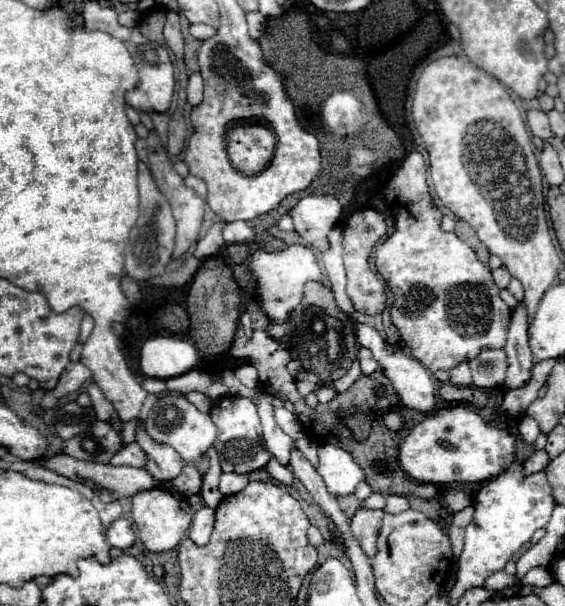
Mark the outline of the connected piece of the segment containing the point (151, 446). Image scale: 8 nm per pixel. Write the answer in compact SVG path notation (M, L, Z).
M137 423L135 429L135 441L147 455L145 469L155 477L157 481L171 481L175 479L181 469L185 467L185 461L179 457L179 453L171 445L163 445L157 441L151 441L147 429L143 429L143 423Z

